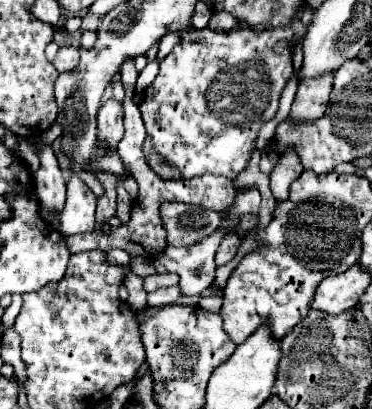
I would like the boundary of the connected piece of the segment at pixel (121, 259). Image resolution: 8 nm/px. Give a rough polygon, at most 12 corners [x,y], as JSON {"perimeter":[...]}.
{"perimeter":[[119,248],[107,253],[110,265],[121,265],[130,272],[129,254]]}

